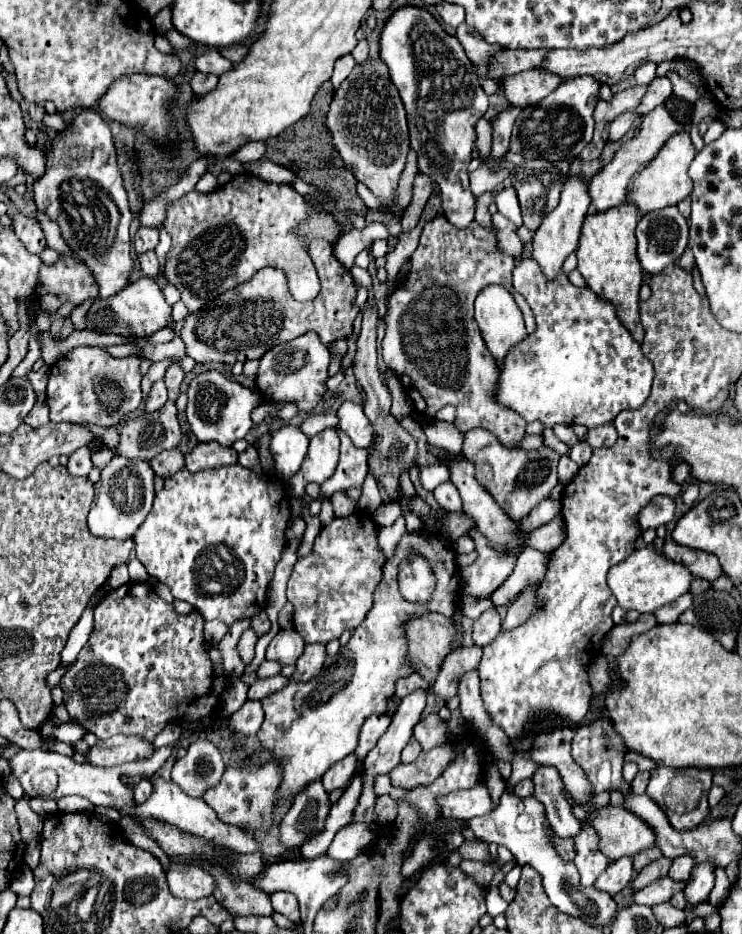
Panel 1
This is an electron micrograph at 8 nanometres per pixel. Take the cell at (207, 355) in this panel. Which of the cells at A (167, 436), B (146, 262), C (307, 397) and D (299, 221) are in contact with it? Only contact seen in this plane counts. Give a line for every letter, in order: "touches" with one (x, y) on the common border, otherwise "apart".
A: apart
B: apart
C: touches (297, 337)
D: touches (284, 277)

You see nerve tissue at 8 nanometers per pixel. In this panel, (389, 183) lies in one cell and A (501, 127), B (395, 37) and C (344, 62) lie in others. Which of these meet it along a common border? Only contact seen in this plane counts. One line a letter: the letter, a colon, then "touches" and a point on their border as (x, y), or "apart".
A: apart
B: touches (400, 99)
C: touches (346, 77)

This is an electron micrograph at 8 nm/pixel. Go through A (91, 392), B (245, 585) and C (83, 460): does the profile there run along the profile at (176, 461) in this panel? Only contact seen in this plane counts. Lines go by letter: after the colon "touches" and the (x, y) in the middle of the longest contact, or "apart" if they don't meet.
A: apart
B: touches (174, 473)
C: apart

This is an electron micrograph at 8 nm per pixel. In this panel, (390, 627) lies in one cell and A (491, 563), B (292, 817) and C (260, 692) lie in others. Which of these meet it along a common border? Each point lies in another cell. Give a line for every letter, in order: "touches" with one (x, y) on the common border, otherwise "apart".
A: touches (459, 583)
B: touches (306, 787)
C: touches (275, 691)

